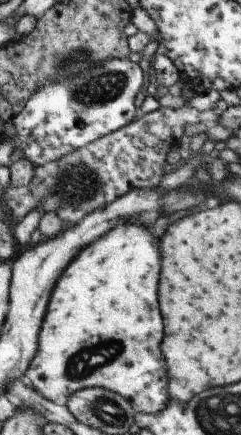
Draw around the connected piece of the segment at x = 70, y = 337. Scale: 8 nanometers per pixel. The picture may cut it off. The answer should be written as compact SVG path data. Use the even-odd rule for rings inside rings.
M125 222L119 224L117 228L113 228L109 234L105 234L103 238L95 240L95 246L89 244L87 248L83 248L79 252L79 258L75 256L75 262L71 262L71 266L67 268L67 274L63 274L63 278L59 280L50 302L50 308L47 310L45 324L39 336L39 352L35 356L35 360L27 370L27 376L33 388L35 388L42 396L48 400L57 400L61 396L65 396L67 402L69 398L85 388L100 387L113 390L125 398L129 398L134 404L136 413L147 412L148 414L157 414L163 412L169 406L169 400L173 400L169 394L169 374L167 374L167 362L162 352L162 343L165 332L163 332L163 314L159 308L159 278L161 278L161 264L163 264L163 252L161 251L161 237L153 237L153 234L147 230L147 226L143 224L133 224L133 222Z

